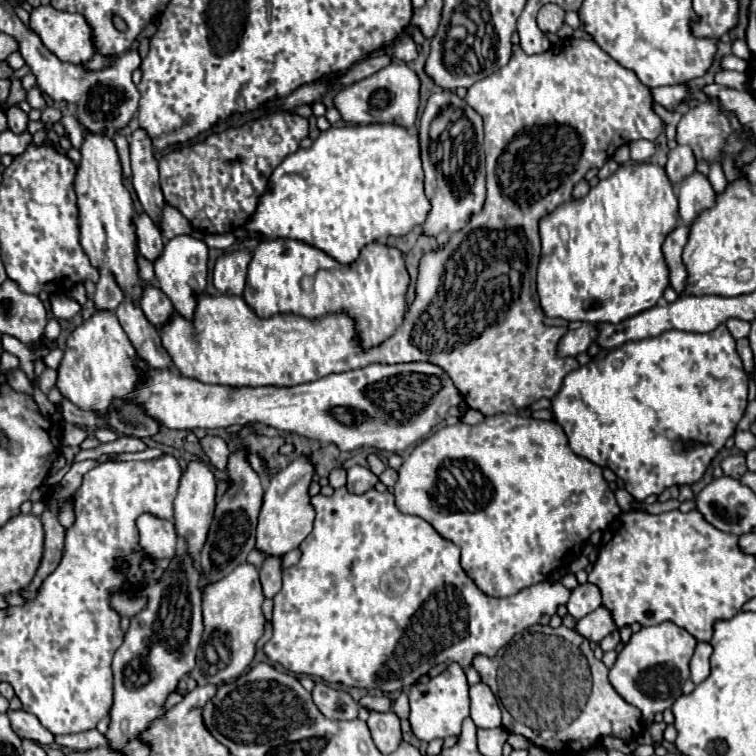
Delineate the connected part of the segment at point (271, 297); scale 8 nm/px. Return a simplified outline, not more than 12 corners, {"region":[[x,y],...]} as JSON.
{"region":[[255,246],[243,300],[259,318],[349,312],[369,348],[401,324],[403,254],[345,266],[315,246]]}

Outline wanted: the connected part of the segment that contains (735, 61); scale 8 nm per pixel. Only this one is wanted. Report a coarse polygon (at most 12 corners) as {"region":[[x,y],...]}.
{"region":[[733,54],[721,60],[724,70],[747,72],[749,62]]}

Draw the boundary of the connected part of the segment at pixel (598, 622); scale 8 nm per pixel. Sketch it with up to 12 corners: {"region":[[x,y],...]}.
{"region":[[607,608],[577,620],[575,630],[599,644],[615,630]]}

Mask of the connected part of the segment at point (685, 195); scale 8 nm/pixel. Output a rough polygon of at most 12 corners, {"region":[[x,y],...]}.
{"region":[[701,172],[679,184],[679,218],[691,224],[715,204],[715,190]]}

